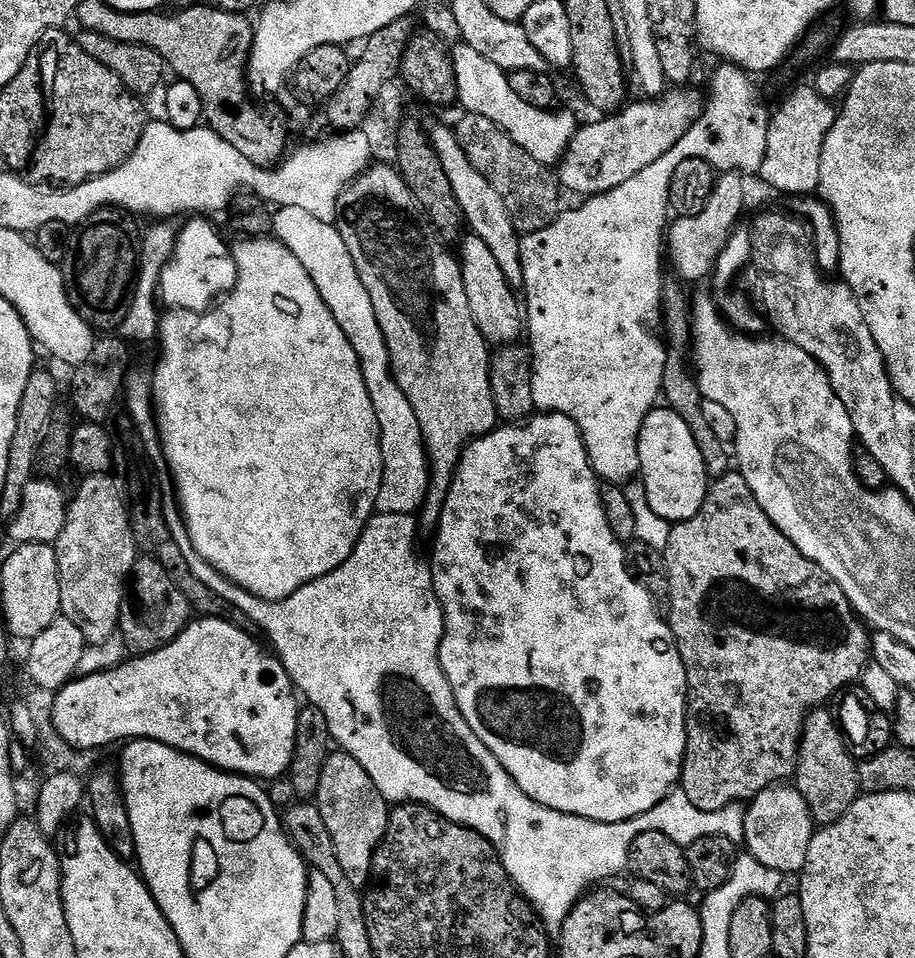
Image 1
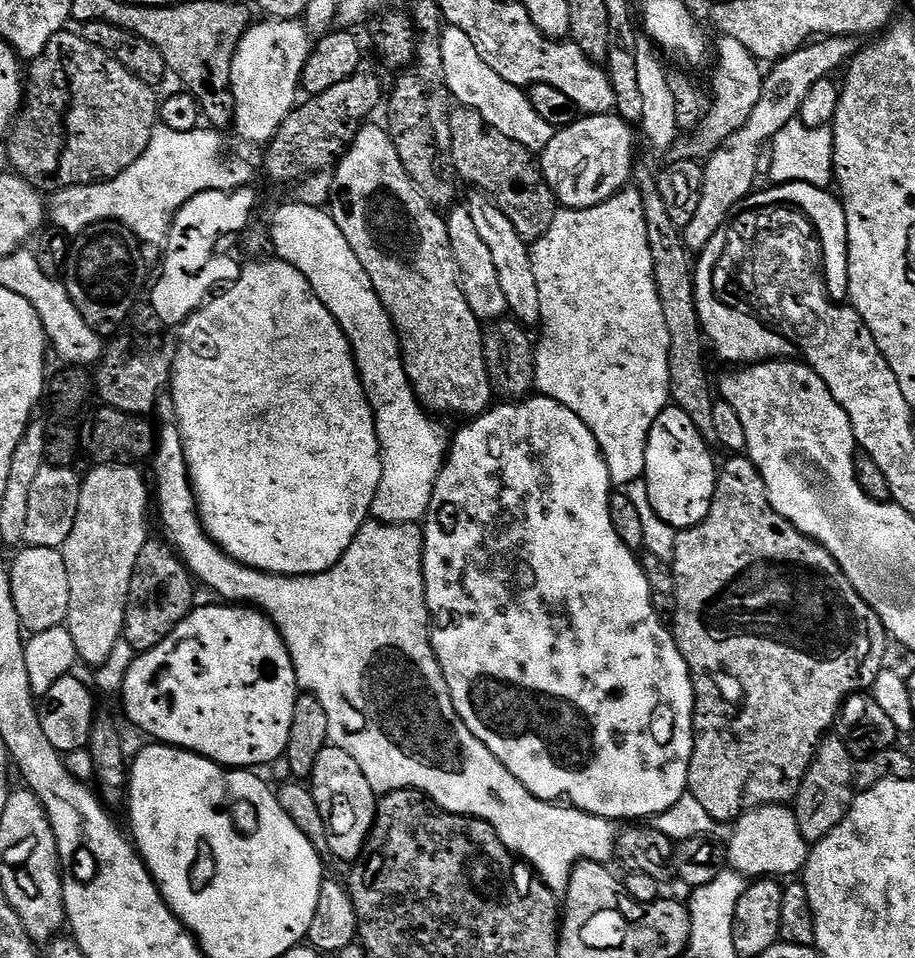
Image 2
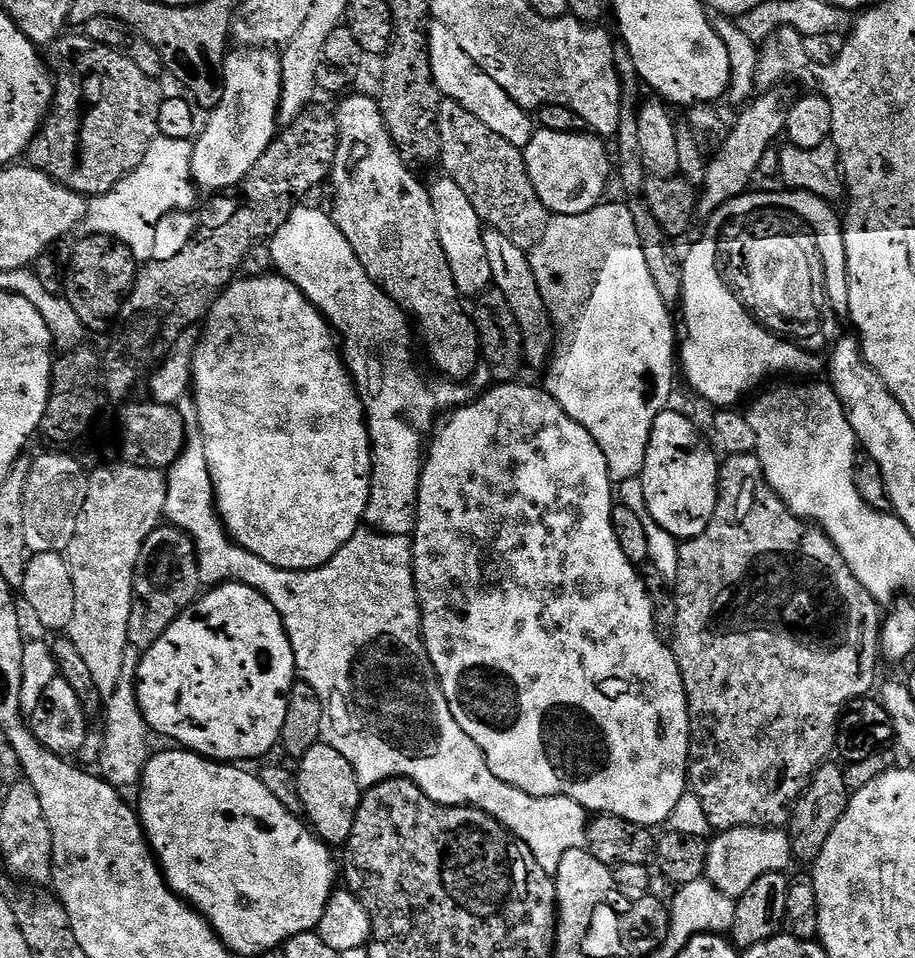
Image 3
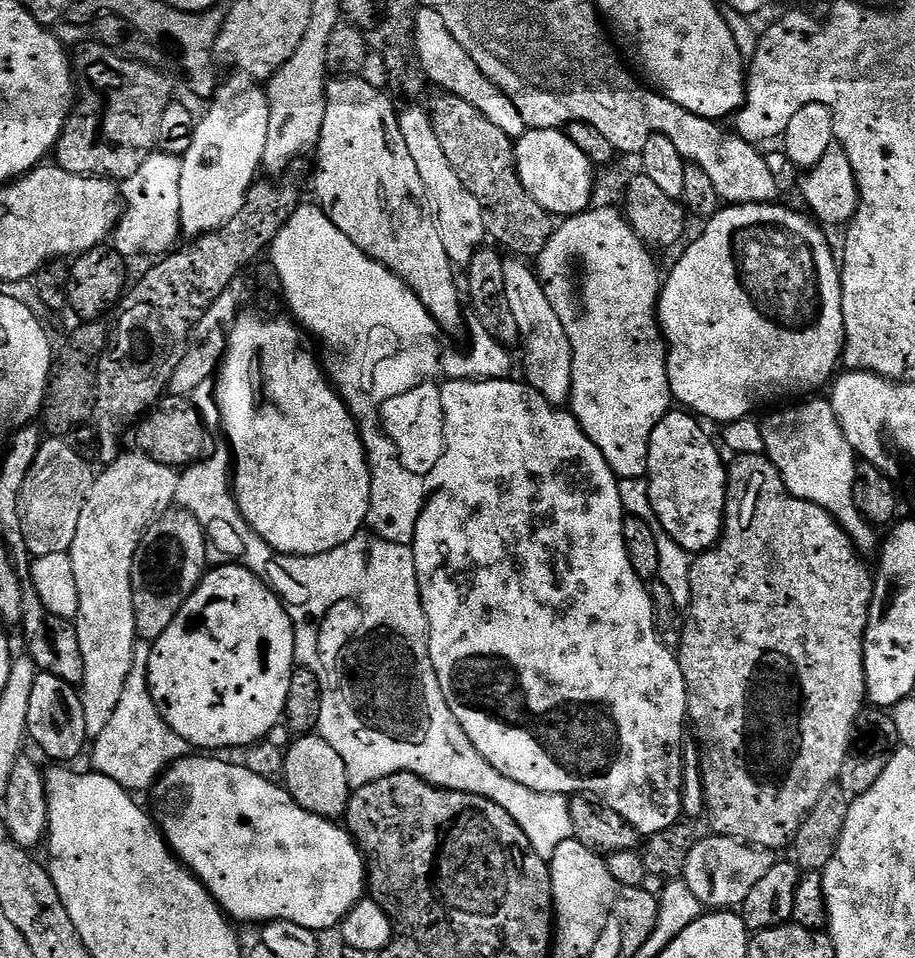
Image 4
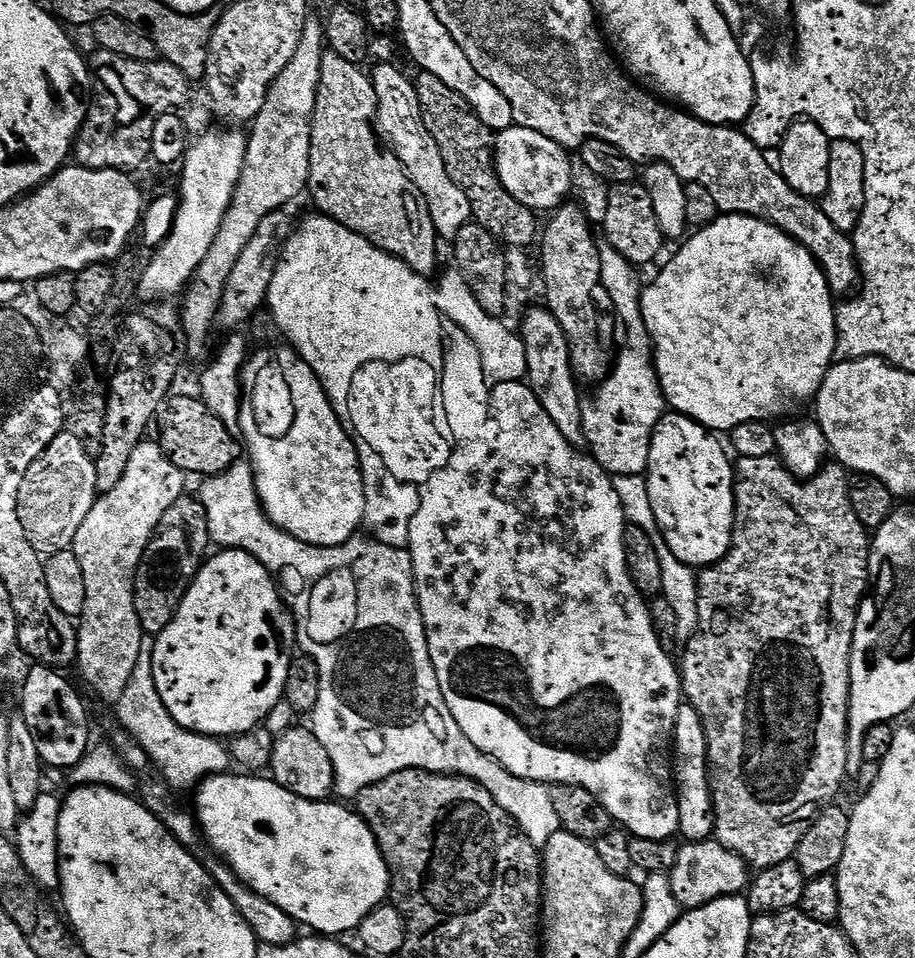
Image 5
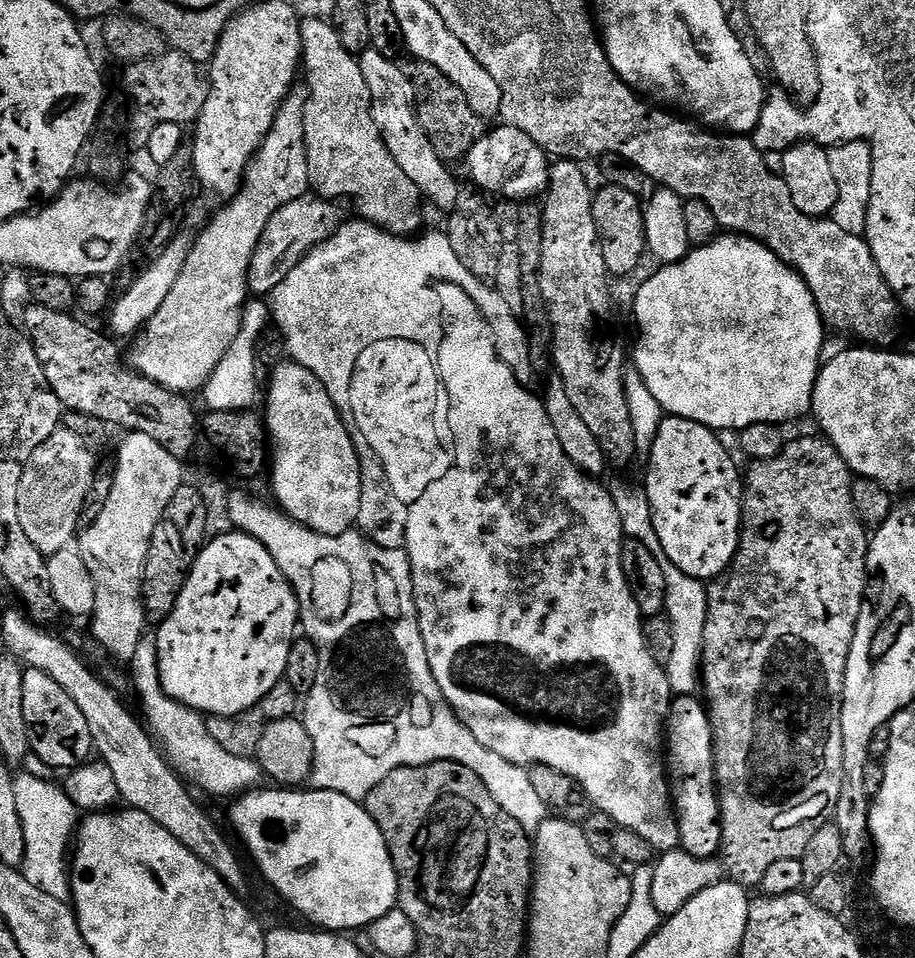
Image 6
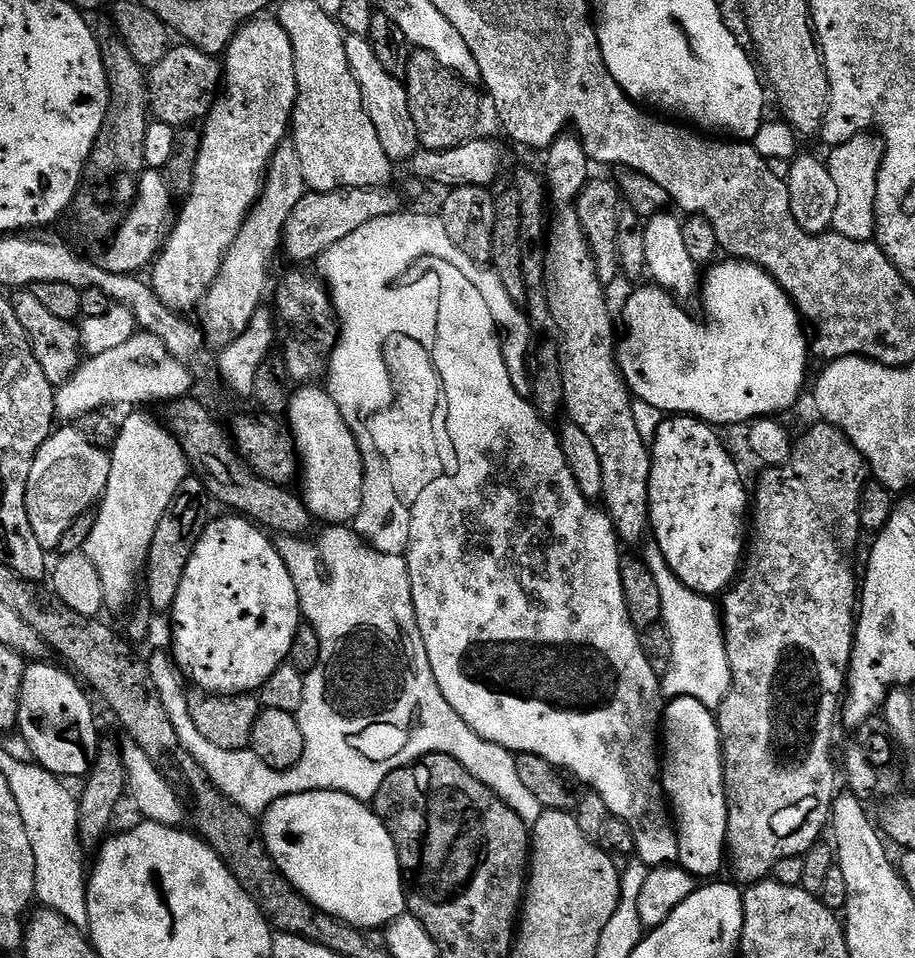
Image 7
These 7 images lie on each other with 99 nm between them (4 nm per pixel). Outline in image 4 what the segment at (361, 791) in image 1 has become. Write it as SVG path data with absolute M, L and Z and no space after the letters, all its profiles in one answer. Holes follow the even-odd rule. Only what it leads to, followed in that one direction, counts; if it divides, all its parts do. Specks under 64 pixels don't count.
M300 734L293 739L284 753L283 787L310 814L318 814L327 820L339 821L348 811L348 800L353 787L348 781L346 764L338 755L338 750L330 746L319 734Z

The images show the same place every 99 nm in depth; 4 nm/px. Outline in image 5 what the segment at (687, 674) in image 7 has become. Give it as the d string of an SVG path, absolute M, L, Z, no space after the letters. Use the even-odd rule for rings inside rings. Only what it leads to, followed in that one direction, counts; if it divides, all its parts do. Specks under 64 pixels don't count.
M622 474L621 476L613 476L612 485L622 502L625 521L646 530L646 534L650 534L650 542L654 542L654 550L658 550L658 559L662 562L662 586L664 587L662 594L666 598L666 602L670 602L674 615L678 617L678 634L681 641L687 642L696 633L698 626L697 573L688 564L678 562L678 558L674 558L674 554L670 550L670 546L666 546L666 538L658 526L658 518L654 518L654 506L650 506L647 475Z

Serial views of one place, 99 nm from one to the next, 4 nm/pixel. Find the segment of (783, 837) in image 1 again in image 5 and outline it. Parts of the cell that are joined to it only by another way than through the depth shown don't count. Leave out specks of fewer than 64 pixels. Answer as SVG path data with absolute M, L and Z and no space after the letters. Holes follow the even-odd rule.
M714 838L711 840L694 840L684 842L677 847L676 861L670 873L674 898L680 903L681 909L701 908L723 896L738 896L747 889L750 883L750 869L747 862L738 854L726 850Z

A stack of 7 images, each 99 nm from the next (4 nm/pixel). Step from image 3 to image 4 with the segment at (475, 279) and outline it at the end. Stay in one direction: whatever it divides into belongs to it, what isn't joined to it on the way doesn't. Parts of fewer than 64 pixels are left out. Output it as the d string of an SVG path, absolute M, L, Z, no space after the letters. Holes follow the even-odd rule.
M423 107L408 108L399 113L399 126L402 138L406 142L406 150L410 150L410 158L414 158L414 166L418 166L418 175L424 183L424 201L428 204L428 212L432 215L434 226L438 230L438 239L442 247L456 266L467 266L476 252L481 251L480 244L486 240L482 220L482 209L474 195L462 186L461 179L454 174L442 150L438 137L434 134L432 117Z

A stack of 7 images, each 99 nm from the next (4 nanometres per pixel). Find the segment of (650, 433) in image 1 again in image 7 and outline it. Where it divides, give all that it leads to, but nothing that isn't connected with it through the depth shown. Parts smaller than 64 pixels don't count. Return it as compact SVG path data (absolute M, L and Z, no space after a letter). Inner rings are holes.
M672 414L665 418L650 444L652 469L648 487L648 519L654 543L662 550L670 570L687 588L713 598L737 579L746 552L746 517L750 512L749 489L744 489L744 480L716 432L719 431L713 425L695 416Z

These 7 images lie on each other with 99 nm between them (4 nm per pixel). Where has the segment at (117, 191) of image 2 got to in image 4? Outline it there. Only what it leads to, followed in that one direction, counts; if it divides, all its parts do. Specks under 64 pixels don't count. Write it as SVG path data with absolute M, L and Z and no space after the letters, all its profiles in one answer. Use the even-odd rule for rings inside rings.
M157 150L130 179L123 181L122 215L114 229L114 247L121 256L131 258L149 252L159 257L173 247L171 244L180 232L180 161L181 157L167 156Z

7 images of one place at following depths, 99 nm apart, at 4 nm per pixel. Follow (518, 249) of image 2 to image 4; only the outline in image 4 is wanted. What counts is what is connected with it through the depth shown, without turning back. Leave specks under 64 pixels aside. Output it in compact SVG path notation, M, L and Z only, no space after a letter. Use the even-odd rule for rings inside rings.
M508 258L504 262L506 278L506 298L510 301L510 311L518 321L520 331L519 347L524 348L524 376L529 388L533 388L546 402L557 406L569 403L572 395L572 347L570 338L546 298L546 290L539 275L523 264L520 258Z

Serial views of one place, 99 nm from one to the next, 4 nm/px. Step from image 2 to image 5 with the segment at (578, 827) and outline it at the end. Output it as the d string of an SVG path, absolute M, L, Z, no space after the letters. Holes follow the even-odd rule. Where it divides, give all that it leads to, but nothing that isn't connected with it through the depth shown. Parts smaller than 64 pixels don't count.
M232 463L226 471L217 476L207 477L201 483L204 485L200 488L198 499L206 510L208 534L213 545L220 544L216 546L221 549L241 548L246 554L258 558L258 562L262 562L262 566L266 566L270 570L280 568L280 576L278 572L278 587L286 597L286 603L291 611L292 619L296 621L296 642L299 651L305 656L311 656L320 671L318 706L310 714L310 720L312 720L310 721L310 727L316 733L318 742L322 742L322 746L326 746L326 754L330 754L330 762L334 764L335 795L337 797L348 796L348 798L354 798L362 790L366 790L366 786L370 786L398 770L406 770L407 768L425 768L427 772L447 772L450 776L465 776L474 782L478 782L486 790L490 790L494 802L498 802L498 806L502 806L502 810L506 810L506 814L510 814L515 818L517 826L523 830L526 838L530 838L532 845L538 850L543 849L544 844L550 842L552 835L561 831L558 813L554 811L554 802L550 802L552 789L547 784L539 784L533 780L523 780L507 772L494 757L486 755L482 750L478 750L478 746L474 746L474 742L470 742L470 738L466 738L466 734L462 734L458 722L454 722L454 714L450 714L450 706L446 706L446 702L442 698L442 686L438 686L438 674L434 674L434 662L430 662L426 630L422 622L420 607L416 601L416 584L412 581L412 555L408 553L408 549L386 546L382 542L371 538L365 538L365 540L353 538L347 540L345 544L319 548L318 546L310 546L306 542L286 534L264 513L264 507L260 505L260 495L256 489L256 477L252 471L251 463L243 463Z

